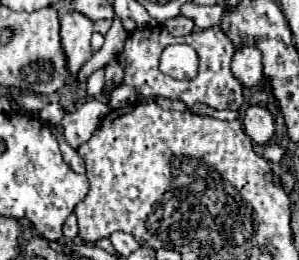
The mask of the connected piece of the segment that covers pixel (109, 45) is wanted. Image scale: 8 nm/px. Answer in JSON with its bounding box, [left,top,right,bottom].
[77,18,127,82]

